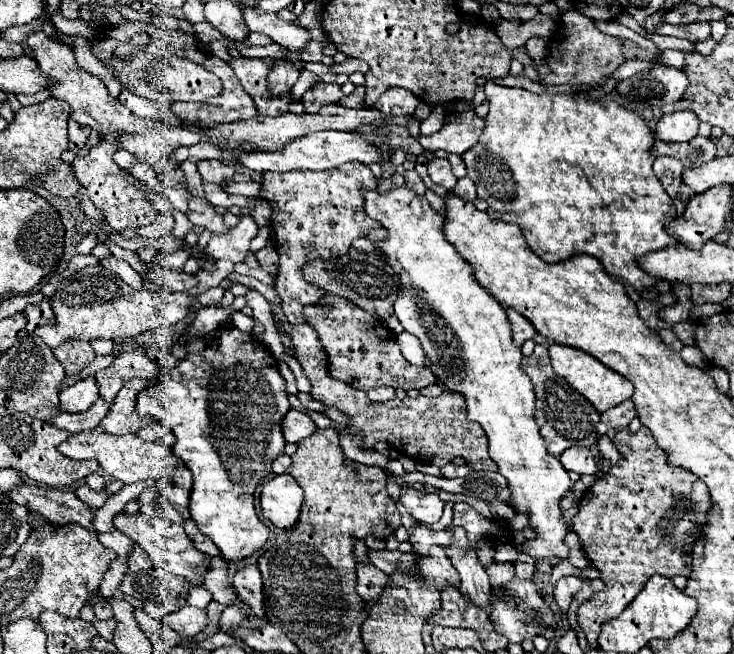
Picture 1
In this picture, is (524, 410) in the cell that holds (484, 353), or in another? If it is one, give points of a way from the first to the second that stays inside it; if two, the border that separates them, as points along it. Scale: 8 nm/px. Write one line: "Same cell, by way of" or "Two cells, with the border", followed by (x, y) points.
Same cell, by way of (499, 387)

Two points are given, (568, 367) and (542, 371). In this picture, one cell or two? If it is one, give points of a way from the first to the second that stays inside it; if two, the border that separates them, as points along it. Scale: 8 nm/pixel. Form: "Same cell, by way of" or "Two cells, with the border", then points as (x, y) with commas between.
Two cells, with the border (548, 349), (552, 368), (576, 392), (582, 394), (601, 415)

